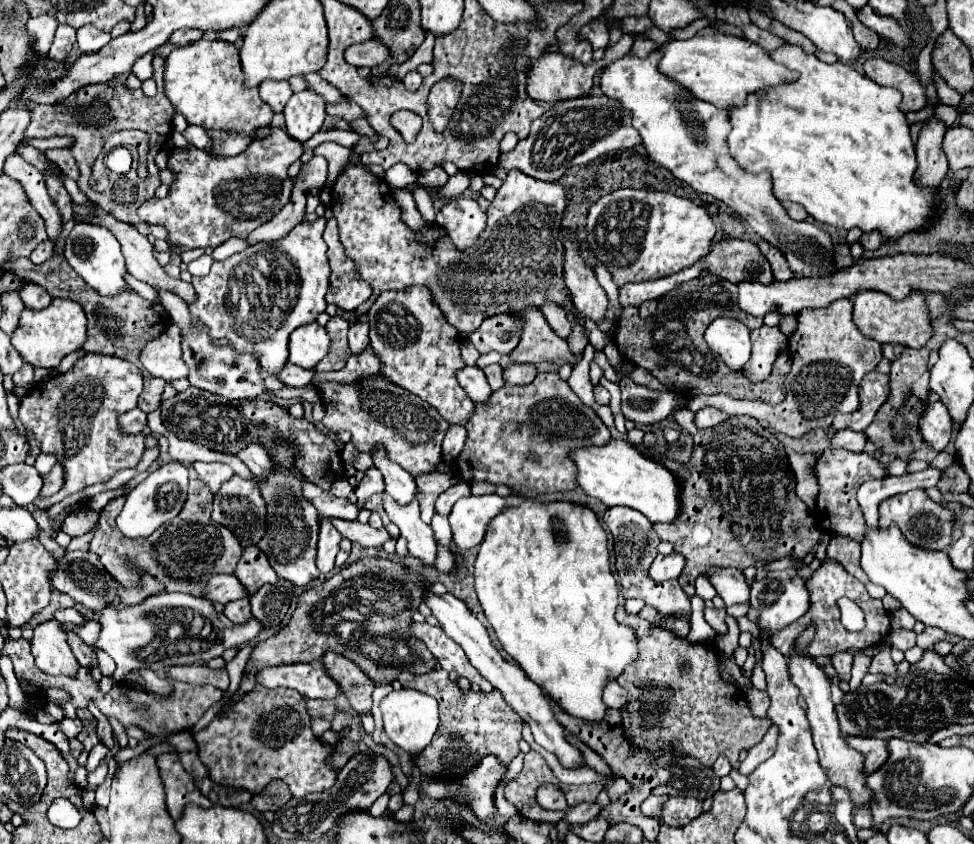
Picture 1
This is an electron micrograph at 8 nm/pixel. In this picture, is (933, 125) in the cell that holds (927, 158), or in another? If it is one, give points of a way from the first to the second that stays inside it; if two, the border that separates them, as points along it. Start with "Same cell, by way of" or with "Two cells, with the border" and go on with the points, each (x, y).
Same cell, by way of (932, 156)

